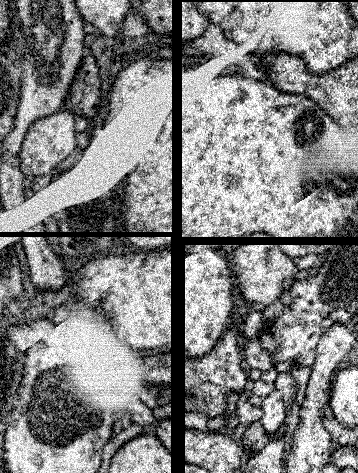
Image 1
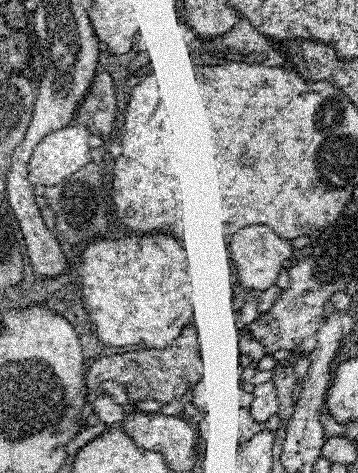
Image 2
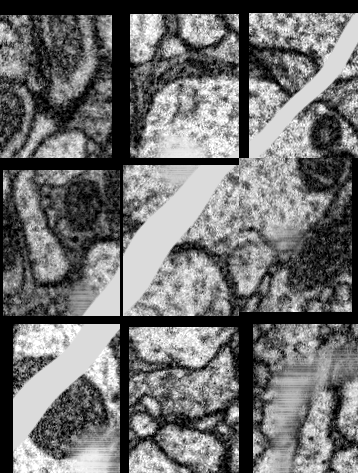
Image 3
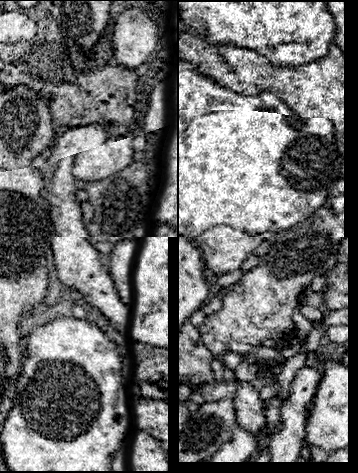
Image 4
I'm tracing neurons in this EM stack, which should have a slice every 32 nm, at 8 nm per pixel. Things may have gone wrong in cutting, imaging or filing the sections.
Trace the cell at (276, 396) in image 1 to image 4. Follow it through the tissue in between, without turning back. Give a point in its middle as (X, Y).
(249, 407)

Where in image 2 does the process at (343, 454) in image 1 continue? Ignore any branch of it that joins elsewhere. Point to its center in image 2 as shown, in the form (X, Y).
(345, 452)

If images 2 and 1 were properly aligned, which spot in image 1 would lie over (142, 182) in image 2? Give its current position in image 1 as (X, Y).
(153, 196)

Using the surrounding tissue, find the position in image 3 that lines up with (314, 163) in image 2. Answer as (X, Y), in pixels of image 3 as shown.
(299, 165)

